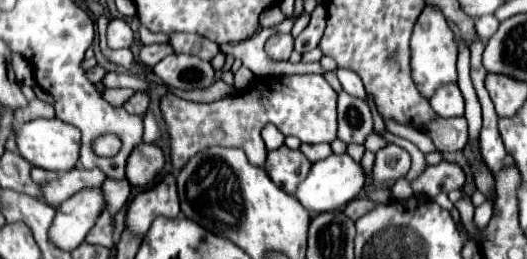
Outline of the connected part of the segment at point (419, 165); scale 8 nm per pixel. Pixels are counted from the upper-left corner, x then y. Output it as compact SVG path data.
M389 131L384 132L382 138L404 148L409 152L411 156L411 167L406 175L406 179L408 181L416 179L425 170L425 167L427 166L425 155L412 142L404 138L397 137Z

